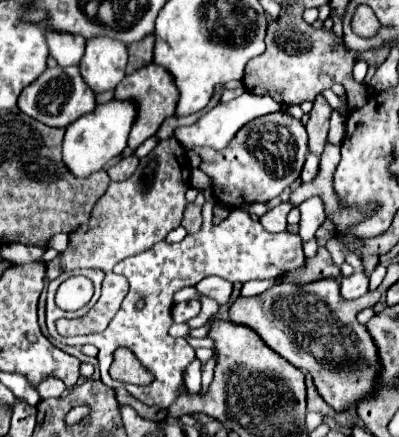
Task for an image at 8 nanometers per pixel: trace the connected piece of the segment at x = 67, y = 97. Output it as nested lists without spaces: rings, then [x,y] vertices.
[[[70,66],[70,68],[48,68],[44,74],[38,76],[36,82],[32,82],[30,86],[26,86],[18,98],[18,108],[32,116],[38,122],[44,122],[46,126],[56,126],[56,128],[66,128],[68,124],[72,124],[74,120],[78,120],[84,114],[94,112],[96,102],[94,102],[94,94],[92,90],[84,84],[78,66]]]

